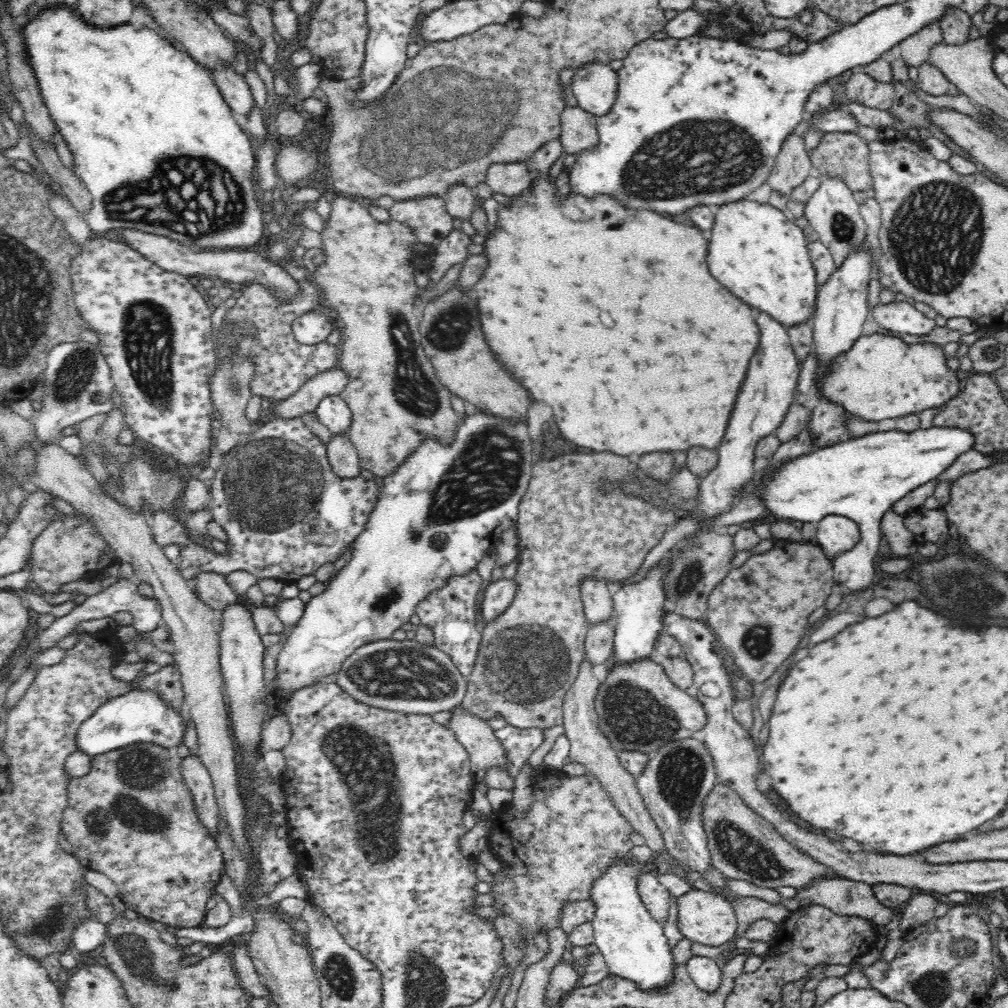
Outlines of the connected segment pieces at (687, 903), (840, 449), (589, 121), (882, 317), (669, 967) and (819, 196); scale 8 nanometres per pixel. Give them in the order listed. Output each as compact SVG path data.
M691 888L686 894L678 897L676 903L677 925L686 938L704 946L715 947L734 938L737 916L732 905L722 895Z
M930 427L918 429L911 433L899 430L878 431L865 436L852 437L845 441L836 441L824 448L816 448L814 452L800 454L780 462L778 466L770 468L768 474L760 478L756 484L754 480L742 488L742 498L754 496L760 498L764 510L774 518L788 520L802 520L803 523L816 524L828 514L838 514L856 522L860 529L860 541L850 550L844 550L831 558L834 583L850 592L864 590L872 586L875 569L874 560L880 555L883 537L881 534L881 520L886 511L907 492L914 490L925 482L935 480L952 462L969 450L972 450L973 438L969 432L959 428Z
M564 98L564 108L560 112L561 141L563 151L567 154L578 154L582 149L598 142L597 116L578 106L568 104Z
M906 301L879 303L872 309L874 320L878 325L899 334L928 335L936 326L935 320L926 318L922 312Z
M628 855L614 862L592 886L591 898L596 901L596 912L591 920L593 937L613 975L632 981L638 990L662 990L674 982L676 959L664 935L663 925L648 914L637 896L635 876L644 871L644 865L626 860Z
M839 176L820 177L820 188L812 193L806 203L804 216L810 221L811 227L818 233L819 241L828 247L834 262L838 266L843 258L852 250L866 241L867 226L860 215L860 205L855 201L853 192Z

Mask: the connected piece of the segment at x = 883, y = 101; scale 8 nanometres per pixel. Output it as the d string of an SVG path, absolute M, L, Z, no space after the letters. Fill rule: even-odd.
M854 73L845 86L847 99L872 109L888 111L894 102L892 84L877 82L865 73Z

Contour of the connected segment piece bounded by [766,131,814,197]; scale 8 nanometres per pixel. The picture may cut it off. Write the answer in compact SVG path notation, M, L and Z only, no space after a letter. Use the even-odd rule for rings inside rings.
M789 132L781 142L775 156L775 163L766 183L776 191L788 197L792 189L798 187L814 172L811 158L806 151L804 138Z

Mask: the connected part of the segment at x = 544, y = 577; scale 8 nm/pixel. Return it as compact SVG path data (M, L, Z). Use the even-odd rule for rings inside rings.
M602 452L570 453L570 456L563 455L552 462L534 464L517 506L519 556L515 580L519 583L519 590L499 615L478 623L479 650L472 672L466 677L462 707L484 720L500 716L518 728L544 730L563 724L565 694L576 678L579 662L586 657L584 641L588 622L579 591L582 578L594 575L617 588L619 581L626 581L636 574L647 553L663 540L665 531L678 519L669 510L649 506L640 498L618 492L598 497L596 489L592 489L602 477L617 481L633 475L636 469L638 466L626 462L624 456L606 458ZM620 462L628 468L614 474L614 470L620 470Z

